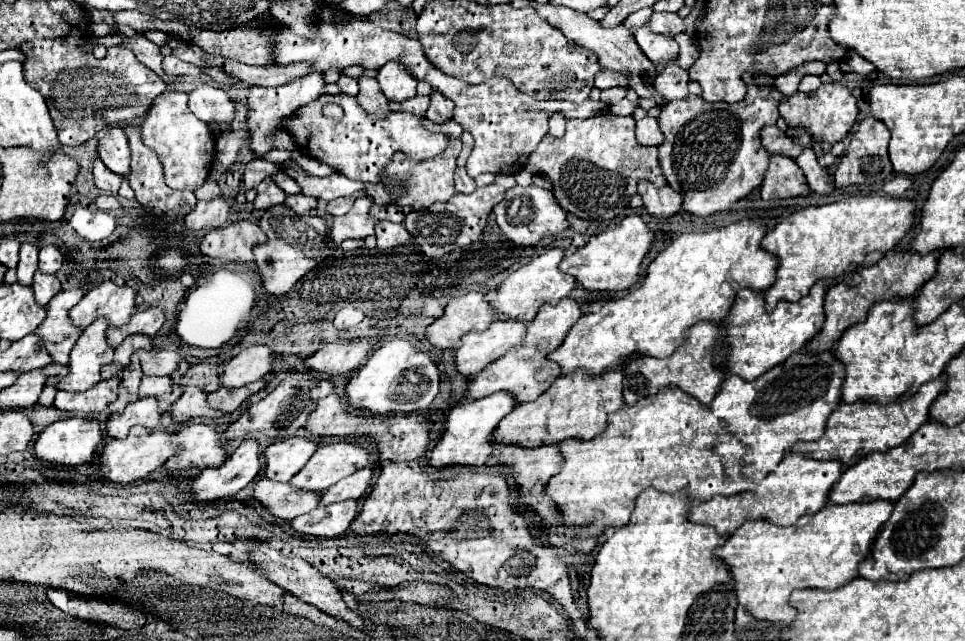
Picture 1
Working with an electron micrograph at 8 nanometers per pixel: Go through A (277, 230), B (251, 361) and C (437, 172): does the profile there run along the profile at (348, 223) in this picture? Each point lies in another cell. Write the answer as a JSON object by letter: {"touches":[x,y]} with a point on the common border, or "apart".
{"A":{"touches":[329,236]},"B":"apart","C":{"touches":[353,203]}}

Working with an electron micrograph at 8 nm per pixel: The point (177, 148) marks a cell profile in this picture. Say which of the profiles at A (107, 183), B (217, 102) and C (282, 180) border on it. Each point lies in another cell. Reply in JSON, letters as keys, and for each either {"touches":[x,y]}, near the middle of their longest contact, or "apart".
{"A":"apart","B":{"touches":[194,113]},"C":"apart"}

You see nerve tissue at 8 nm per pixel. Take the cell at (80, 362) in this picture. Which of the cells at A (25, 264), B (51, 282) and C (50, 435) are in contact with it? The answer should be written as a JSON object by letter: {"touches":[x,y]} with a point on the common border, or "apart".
{"A":"apart","B":"apart","C":"apart"}

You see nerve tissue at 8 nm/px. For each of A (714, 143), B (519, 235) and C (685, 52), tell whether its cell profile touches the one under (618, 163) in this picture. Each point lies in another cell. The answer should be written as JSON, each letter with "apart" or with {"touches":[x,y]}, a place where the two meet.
{"A":{"touches":[660,166]},"B":{"touches":[558,202]},"C":"apart"}

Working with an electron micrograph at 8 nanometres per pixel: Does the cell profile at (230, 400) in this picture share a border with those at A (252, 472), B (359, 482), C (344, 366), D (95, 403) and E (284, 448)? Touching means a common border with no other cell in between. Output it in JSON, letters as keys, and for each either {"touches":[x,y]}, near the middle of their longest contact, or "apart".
{"A":"apart","B":"apart","C":"apart","D":"apart","E":"apart"}

